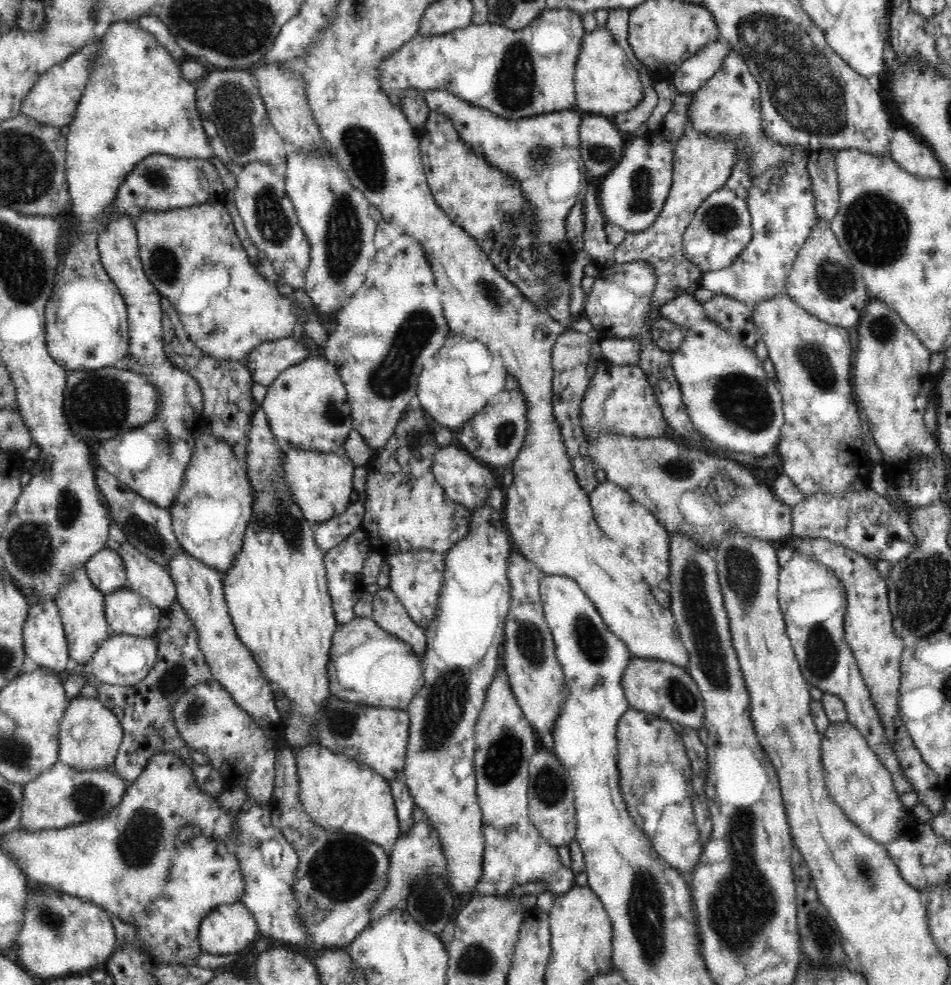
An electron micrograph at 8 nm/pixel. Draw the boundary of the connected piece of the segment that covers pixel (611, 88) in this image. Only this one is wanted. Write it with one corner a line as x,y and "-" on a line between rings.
599,26
584,36
579,50
575,69
575,104
588,114
612,118
614,114
634,110
644,96
641,75
630,63
625,50
622,50
606,26

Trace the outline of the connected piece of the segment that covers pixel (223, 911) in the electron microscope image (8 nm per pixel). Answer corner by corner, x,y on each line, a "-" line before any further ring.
241,902
217,906
200,924
197,939
204,954
238,954
262,937
255,918

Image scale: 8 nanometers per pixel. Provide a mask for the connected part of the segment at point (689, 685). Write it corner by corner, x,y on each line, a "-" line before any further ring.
633,657
622,675
621,685
630,708
655,714
662,720
678,722
684,727
702,728
705,721
703,696
686,668
656,658

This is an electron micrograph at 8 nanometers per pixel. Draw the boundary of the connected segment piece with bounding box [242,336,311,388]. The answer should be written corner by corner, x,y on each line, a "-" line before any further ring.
293,336
255,346
242,363
256,384
268,388
283,370
306,360
310,347
294,340

